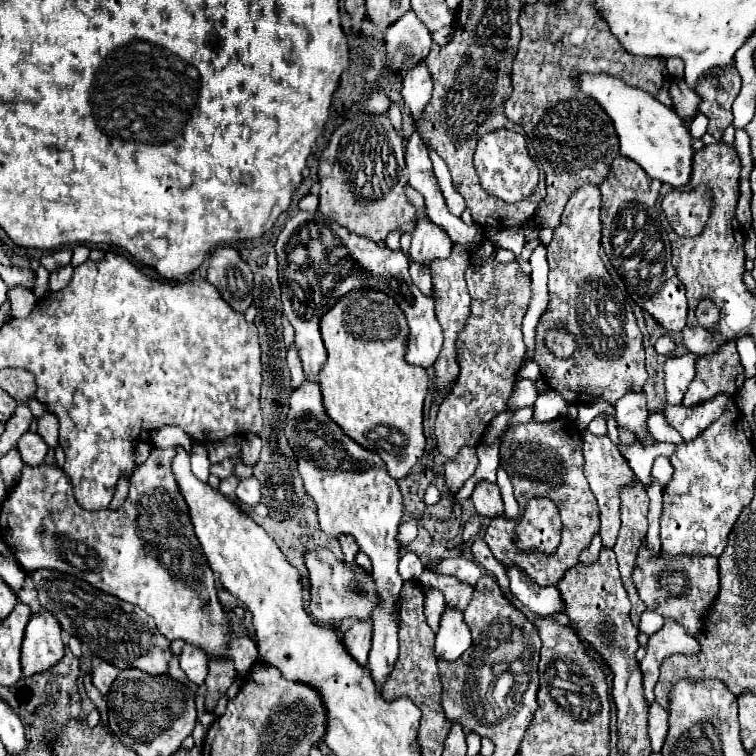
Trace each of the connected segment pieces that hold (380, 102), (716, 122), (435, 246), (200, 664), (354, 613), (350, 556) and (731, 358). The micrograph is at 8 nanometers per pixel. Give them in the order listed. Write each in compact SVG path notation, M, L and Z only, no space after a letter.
M374 91L374 93L370 93L370 97L368 97L366 111L370 111L370 113L386 113L388 105L390 105L390 99L388 99L382 91Z
M710 69L694 87L700 95L698 111L708 117L708 133L716 139L732 125L732 101L740 91L740 73L734 69Z
M409 183L406 184L405 193L416 208L416 231L412 233L412 245L410 245L408 257L416 263L422 263L422 259L448 257L450 249L452 249L452 241L440 227L436 227L432 221L424 219L424 198L422 195Z
M184 645L178 659L180 659L180 669L186 673L188 681L192 681L196 685L202 685L204 677L208 673L206 653L202 653L202 649L198 649L194 645Z
M318 549L304 555L308 573L310 573L310 615L324 625L340 625L344 619L360 619L368 621L372 619L372 607L378 601L376 597L376 585L370 575L366 575L358 565L350 567L334 557L328 549Z
M342 535L342 537L338 537L338 541L340 541L342 553L344 553L344 561L346 561L346 563L354 563L354 557L356 557L356 553L358 553L358 545L356 545L354 537Z
M724 343L716 353L698 357L696 377L684 395L684 407L694 407L698 403L710 401L716 395L736 395L738 377L742 377L742 365L736 351L736 343Z

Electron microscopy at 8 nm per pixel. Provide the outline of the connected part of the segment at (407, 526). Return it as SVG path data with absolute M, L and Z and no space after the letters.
M410 521L410 523L404 523L404 525L400 525L400 529L398 529L398 535L396 535L396 541L398 541L398 547L400 547L400 551L402 549L406 549L414 539L416 539L416 535L418 535L418 529L416 529L416 521Z

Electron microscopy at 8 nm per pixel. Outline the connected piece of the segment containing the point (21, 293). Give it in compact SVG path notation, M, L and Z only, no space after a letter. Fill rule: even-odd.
M14 287L8 291L8 301L12 305L10 315L12 317L28 317L30 311L36 305L36 297L32 295L32 291L22 289L22 287Z

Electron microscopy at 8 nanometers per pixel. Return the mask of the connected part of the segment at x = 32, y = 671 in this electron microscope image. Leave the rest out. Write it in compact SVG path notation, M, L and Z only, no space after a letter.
M52 613L34 615L26 625L20 653L24 677L44 673L52 665L56 665L62 657L64 643L58 619Z

